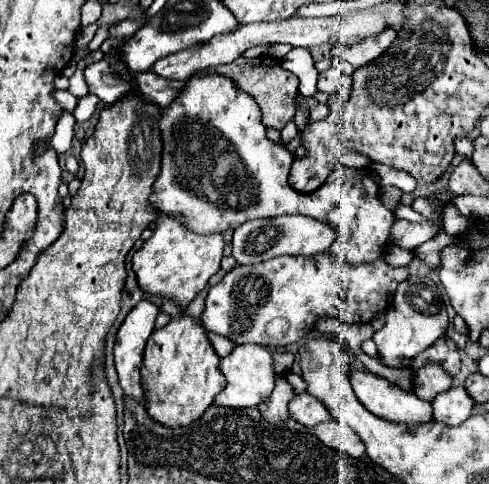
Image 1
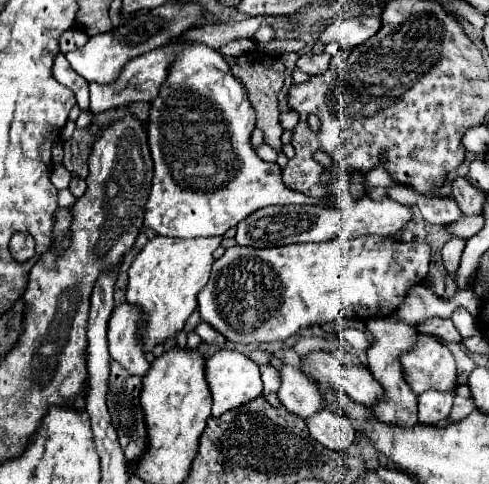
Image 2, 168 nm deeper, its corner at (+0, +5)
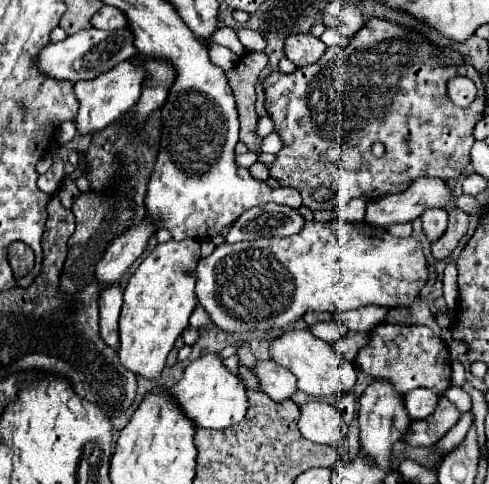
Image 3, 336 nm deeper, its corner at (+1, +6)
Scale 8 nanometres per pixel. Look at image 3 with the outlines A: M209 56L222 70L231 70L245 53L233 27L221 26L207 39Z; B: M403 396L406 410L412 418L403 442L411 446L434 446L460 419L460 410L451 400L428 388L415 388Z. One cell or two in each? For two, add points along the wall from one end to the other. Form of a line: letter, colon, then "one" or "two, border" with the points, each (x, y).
A: two, border (208, 44), (211, 42), (224, 45), (240, 56)
B: two, border (440, 395), (435, 410), (430, 415), (412, 421)

